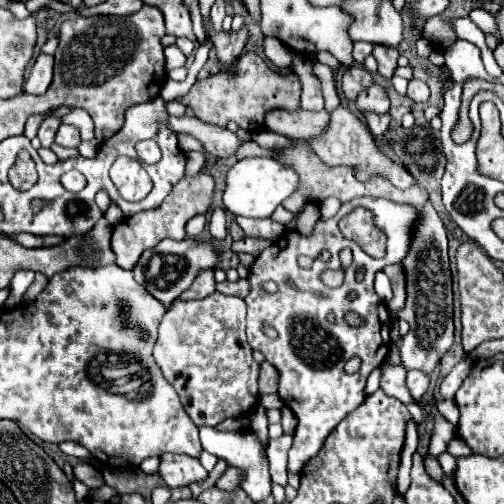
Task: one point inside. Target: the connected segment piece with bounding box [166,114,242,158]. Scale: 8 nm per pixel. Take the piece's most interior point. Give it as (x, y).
(220, 142)

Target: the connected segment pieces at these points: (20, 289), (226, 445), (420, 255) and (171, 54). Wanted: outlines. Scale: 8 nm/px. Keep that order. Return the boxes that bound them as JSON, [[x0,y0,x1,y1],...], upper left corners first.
[[6,270,34,308],[200,426,270,502],[400,204,454,372],[164,44,186,70]]

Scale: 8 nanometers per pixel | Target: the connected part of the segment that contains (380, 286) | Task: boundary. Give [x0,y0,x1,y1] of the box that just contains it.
[374,272,392,302]

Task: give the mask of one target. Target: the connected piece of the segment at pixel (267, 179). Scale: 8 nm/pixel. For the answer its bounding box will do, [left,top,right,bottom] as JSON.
[224,158,300,218]

